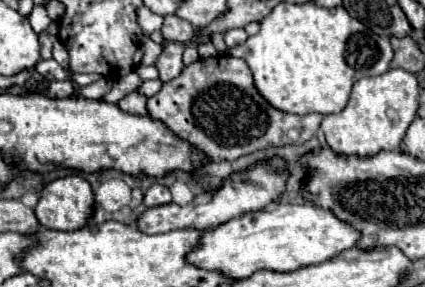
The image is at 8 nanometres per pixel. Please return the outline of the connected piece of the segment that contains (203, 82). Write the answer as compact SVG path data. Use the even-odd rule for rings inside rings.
M222 54L186 66L180 76L166 82L156 96L148 98L146 108L152 118L162 120L176 136L194 144L214 162L236 160L268 146L304 144L322 122L322 114L296 116L272 108L254 88L248 64L242 58Z

